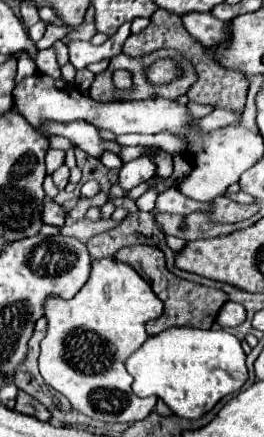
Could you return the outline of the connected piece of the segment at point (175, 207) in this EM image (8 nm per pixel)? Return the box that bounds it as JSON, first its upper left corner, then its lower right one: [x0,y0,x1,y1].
[156,187,212,215]

